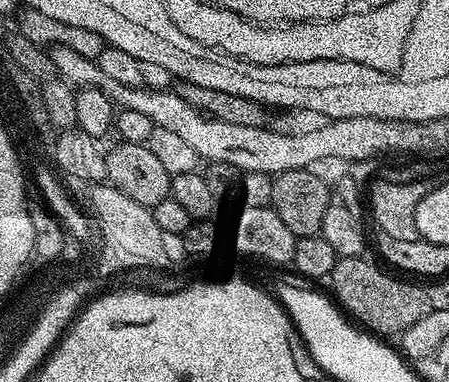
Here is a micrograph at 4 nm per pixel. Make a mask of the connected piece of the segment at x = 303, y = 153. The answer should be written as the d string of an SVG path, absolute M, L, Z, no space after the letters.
M55 46L49 54L55 63L57 74L67 83L78 87L98 87L112 100L115 108L136 109L140 113L148 113L148 117L152 117L157 126L177 133L196 152L199 160L232 165L239 173L251 171L271 177L282 177L287 173L297 173L315 166L314 137L293 133L281 135L278 131L269 131L266 127L253 127L250 123L233 123L230 119L209 119L174 91L166 91L161 95L158 91L149 91L146 85L129 87L114 81L112 77L101 72L95 60L86 59L72 49Z

